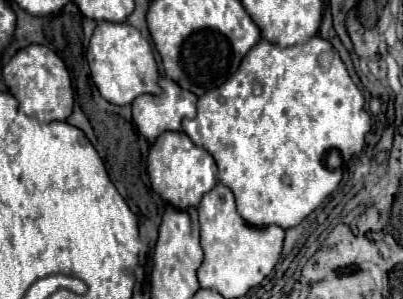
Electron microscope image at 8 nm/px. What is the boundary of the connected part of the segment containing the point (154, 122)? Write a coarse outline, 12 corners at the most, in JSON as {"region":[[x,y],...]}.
{"region":[[161,78],[137,96],[133,122],[149,142],[197,116],[197,96]]}

